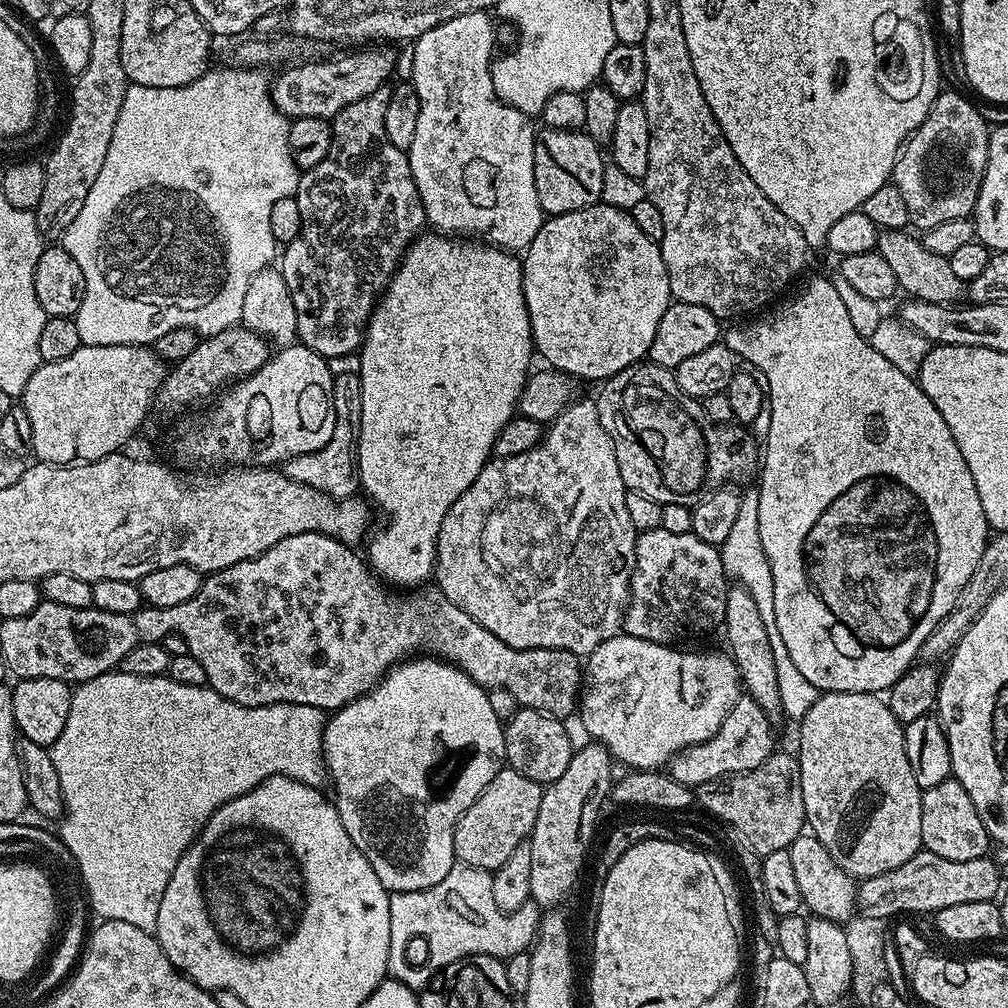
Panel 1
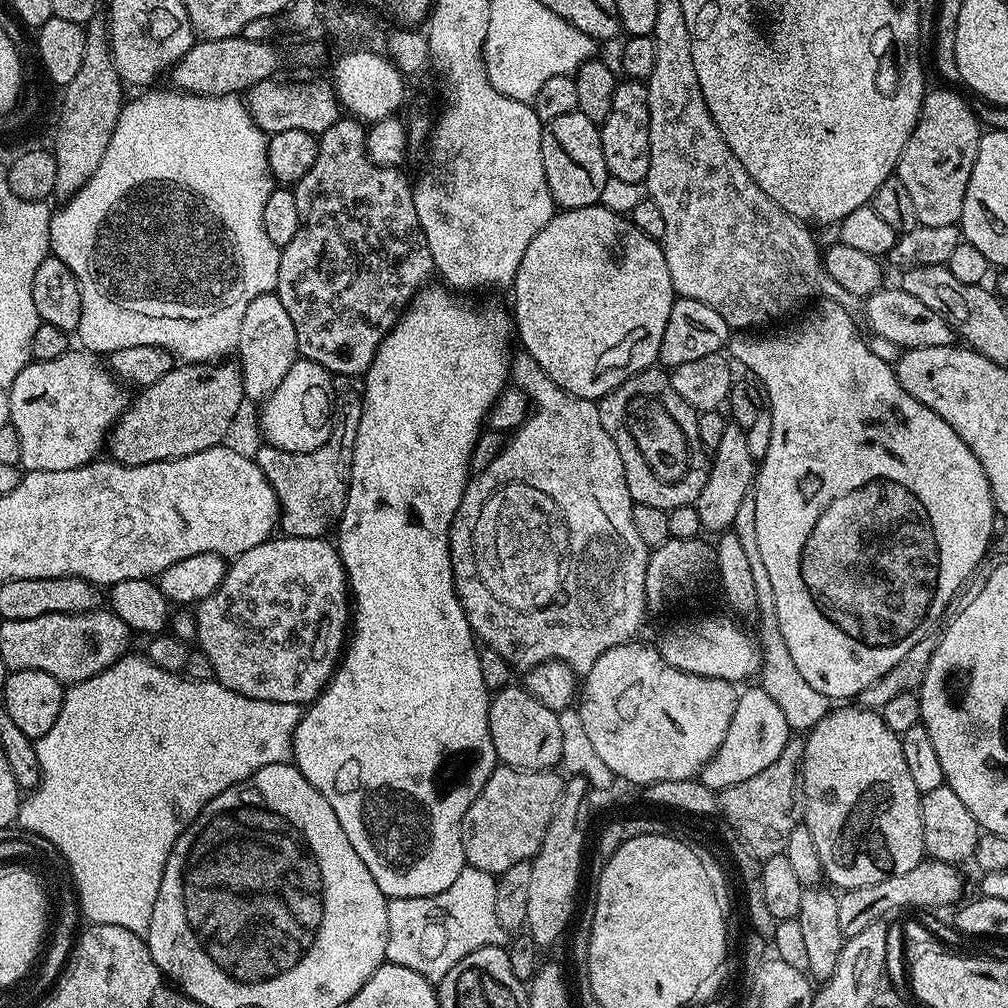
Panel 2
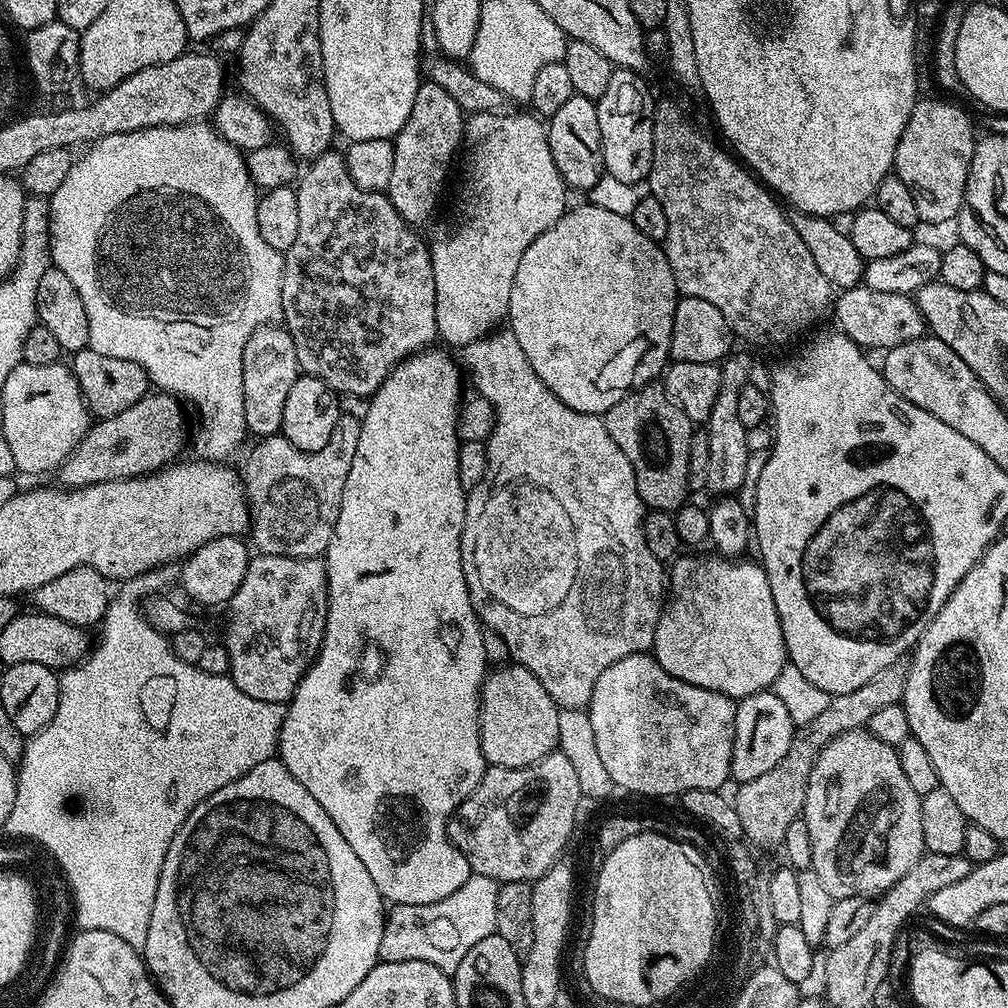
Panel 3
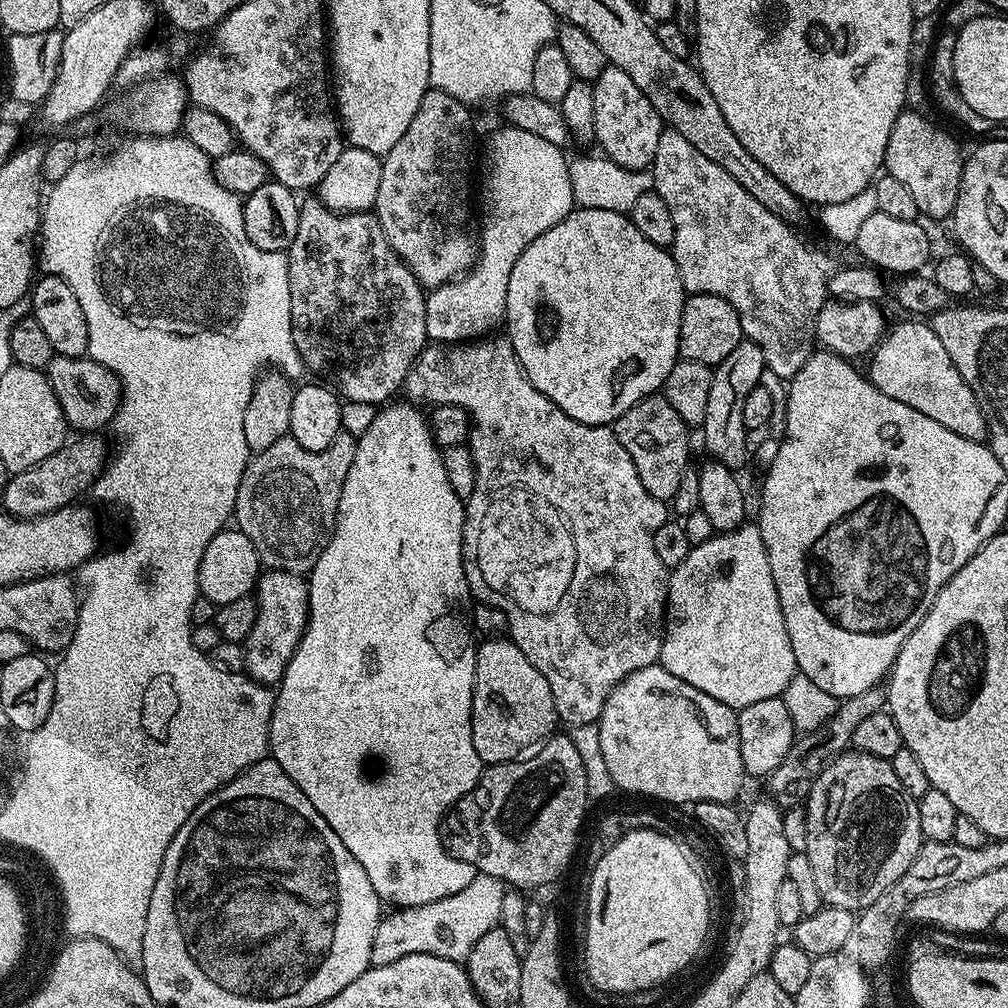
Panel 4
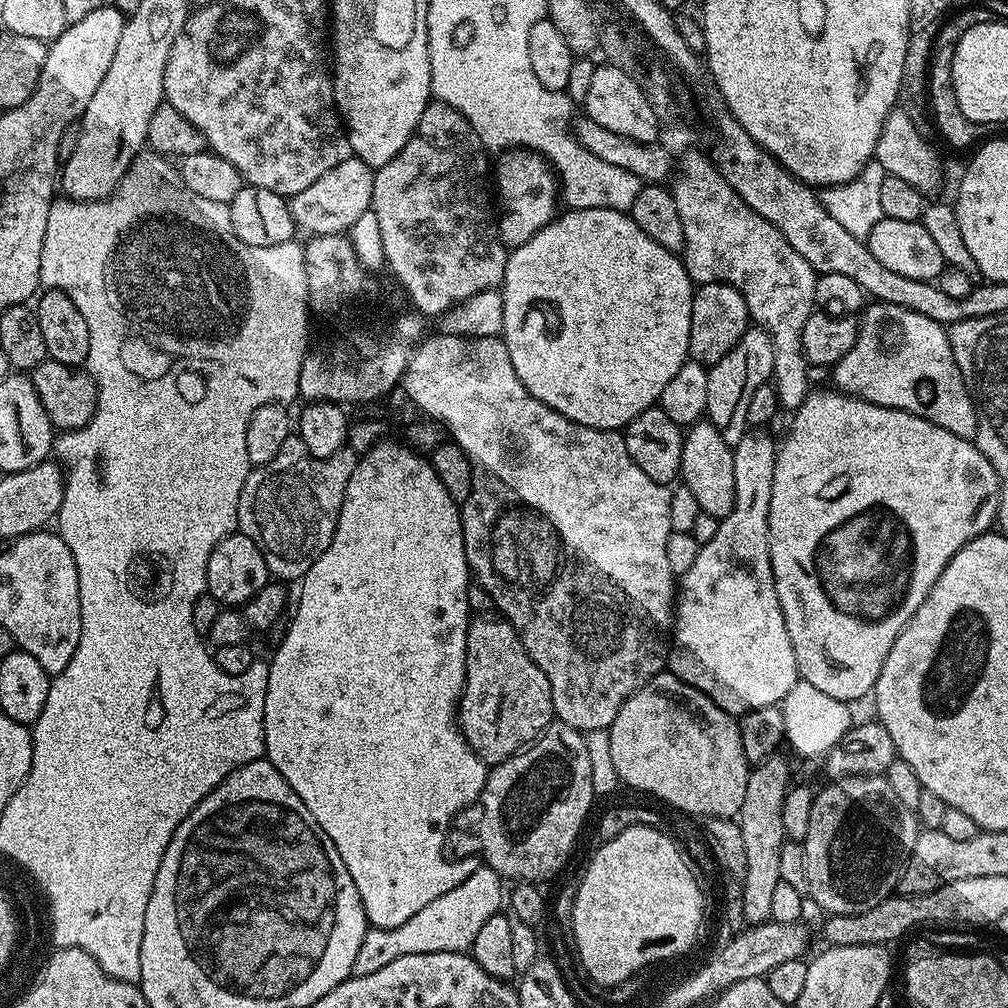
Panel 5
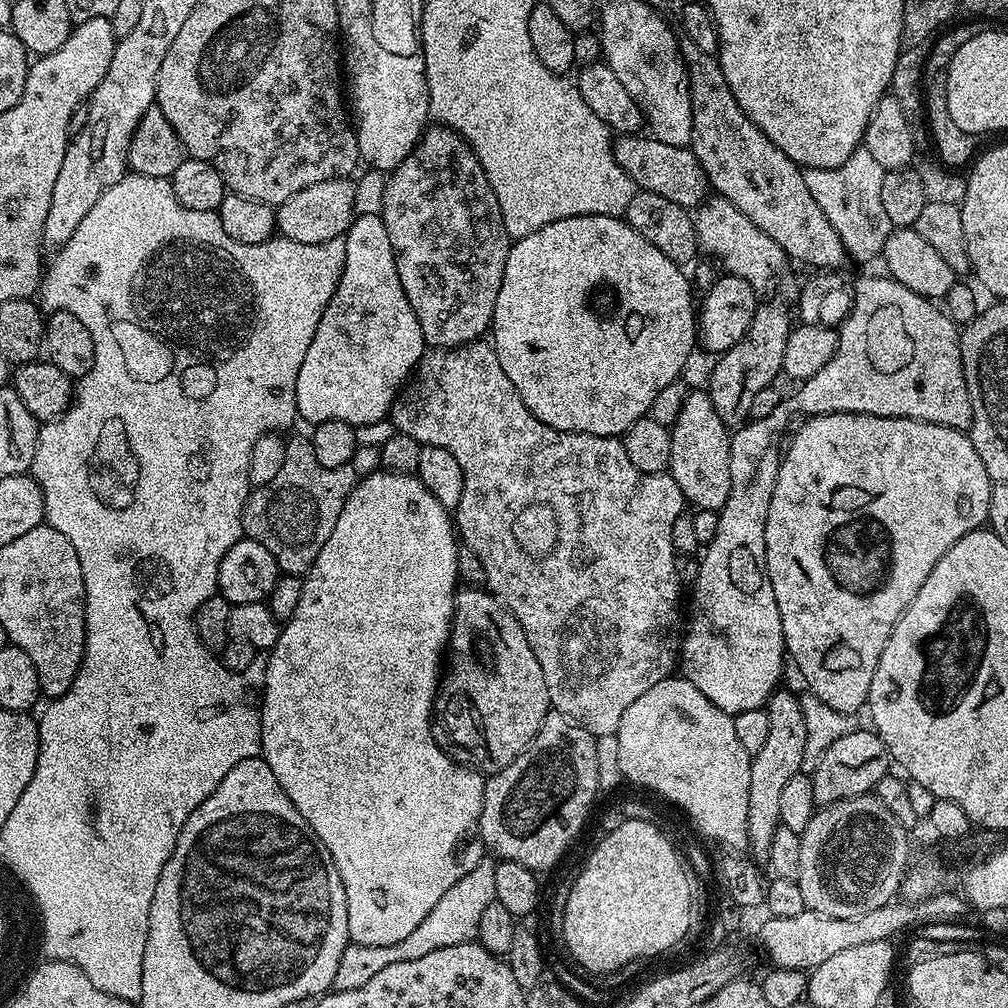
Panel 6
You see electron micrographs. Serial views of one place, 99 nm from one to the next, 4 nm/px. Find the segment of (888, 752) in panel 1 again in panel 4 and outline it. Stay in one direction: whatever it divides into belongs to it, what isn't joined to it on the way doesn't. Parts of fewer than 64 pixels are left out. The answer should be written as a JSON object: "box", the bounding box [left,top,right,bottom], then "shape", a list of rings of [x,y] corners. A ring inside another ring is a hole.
{"box":[806,750,924,913],"shape":[[[845,750],[829,762],[818,774],[812,784],[806,801],[808,813],[808,846],[807,854],[810,866],[814,866],[814,878],[818,881],[818,894],[821,901],[829,908],[841,908],[859,913],[878,894],[882,894],[902,874],[906,874],[910,862],[918,854],[924,840],[922,826],[918,822],[918,806],[906,790],[902,790],[902,782],[898,782],[889,761],[871,756],[865,752]]]}

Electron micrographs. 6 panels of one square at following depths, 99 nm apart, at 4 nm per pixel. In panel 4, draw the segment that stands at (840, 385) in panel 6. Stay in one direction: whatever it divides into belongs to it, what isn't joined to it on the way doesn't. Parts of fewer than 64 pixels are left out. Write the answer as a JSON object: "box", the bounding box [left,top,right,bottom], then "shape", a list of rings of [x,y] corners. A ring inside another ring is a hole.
{"box":[866,318,986,441],"shape":[[[904,318],[901,324],[887,329],[886,335],[870,353],[872,365],[866,368],[866,375],[882,394],[895,398],[897,402],[906,402],[906,406],[914,406],[918,414],[926,414],[926,418],[934,418],[946,430],[954,430],[954,434],[962,434],[962,438],[983,441],[986,436],[986,421],[976,396],[966,386],[966,382],[958,374],[958,366],[950,362],[950,354],[938,342],[938,334],[934,334],[931,323],[920,318]]]}

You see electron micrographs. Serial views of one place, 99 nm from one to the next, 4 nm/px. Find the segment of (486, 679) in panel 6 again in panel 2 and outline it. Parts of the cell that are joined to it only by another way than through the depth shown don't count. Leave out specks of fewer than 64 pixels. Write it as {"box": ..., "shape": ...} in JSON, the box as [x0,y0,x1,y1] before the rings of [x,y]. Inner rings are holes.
{"box":[488,686,562,772],"shape":[[[523,686],[503,688],[489,699],[488,733],[501,765],[521,768],[524,772],[547,772],[560,764],[562,733],[558,726],[558,713],[547,709]]]}

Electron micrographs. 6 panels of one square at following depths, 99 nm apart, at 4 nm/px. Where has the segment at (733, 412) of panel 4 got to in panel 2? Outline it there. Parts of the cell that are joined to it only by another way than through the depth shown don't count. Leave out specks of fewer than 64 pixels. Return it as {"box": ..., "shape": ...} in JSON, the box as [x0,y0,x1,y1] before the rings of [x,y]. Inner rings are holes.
{"box":[695,422,758,534],"shape":[[[729,422],[726,430],[722,430],[716,451],[711,453],[706,486],[702,486],[702,494],[698,494],[695,502],[705,533],[719,534],[732,528],[746,494],[753,491],[757,471],[758,462],[750,456],[745,429]]]}

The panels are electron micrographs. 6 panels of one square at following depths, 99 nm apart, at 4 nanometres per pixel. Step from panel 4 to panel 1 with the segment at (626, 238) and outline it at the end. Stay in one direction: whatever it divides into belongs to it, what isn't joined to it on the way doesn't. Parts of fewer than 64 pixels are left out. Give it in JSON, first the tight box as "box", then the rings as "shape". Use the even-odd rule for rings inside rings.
{"box":[522,202,673,382],"shape":[[[603,202],[594,206],[586,206],[582,210],[574,210],[570,214],[548,216],[538,230],[538,234],[534,234],[530,246],[523,253],[522,267],[524,269],[524,297],[526,298],[526,310],[530,314],[532,343],[539,359],[541,356],[547,367],[555,368],[557,372],[565,372],[568,376],[575,376],[580,382],[584,380],[603,382],[609,380],[614,374],[626,370],[632,364],[641,363],[648,355],[650,342],[654,342],[654,330],[658,330],[658,322],[662,322],[662,314],[666,314],[669,303],[673,299],[670,278],[666,270],[666,262],[660,253],[659,243],[646,238],[646,234],[638,230],[631,211],[615,208]]]}

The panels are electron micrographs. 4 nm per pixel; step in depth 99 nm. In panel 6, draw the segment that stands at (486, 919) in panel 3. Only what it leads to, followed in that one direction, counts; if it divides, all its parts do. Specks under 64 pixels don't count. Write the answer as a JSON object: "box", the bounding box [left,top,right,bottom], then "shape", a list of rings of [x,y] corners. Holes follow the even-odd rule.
{"box":[332,858,497,990],"shape":[[[492,858],[480,860],[473,868],[469,867],[442,898],[438,898],[434,910],[422,918],[422,923],[415,928],[402,942],[394,942],[394,946],[362,946],[349,943],[348,949],[342,954],[342,962],[338,962],[338,974],[334,974],[332,988],[342,990],[358,990],[365,982],[370,982],[374,974],[378,974],[385,966],[394,966],[394,962],[410,962],[413,958],[426,958],[434,950],[442,950],[442,946],[458,946],[476,940],[478,922],[486,906],[496,899],[494,890],[494,870],[497,861]]]}

